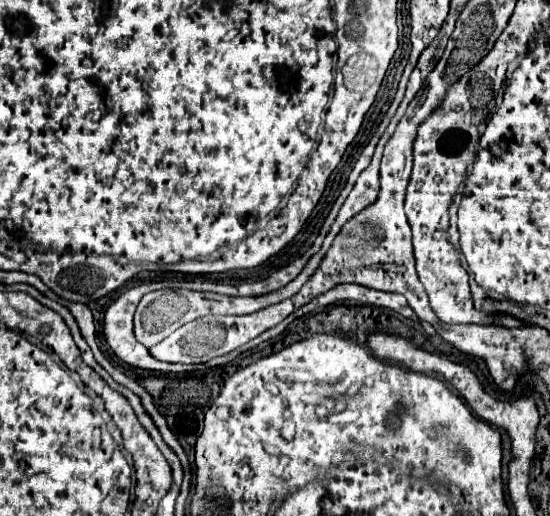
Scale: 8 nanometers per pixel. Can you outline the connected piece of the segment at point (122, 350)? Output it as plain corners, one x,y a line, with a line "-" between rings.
163,281
144,282
132,287
132,289
128,289
128,291
124,291
124,293
108,307
108,311
106,311
106,317
104,317
104,335
106,335
108,345
114,349
114,353
116,353
122,361
126,361
128,365
134,365
134,367
140,367
140,369
162,371
162,373
186,373
186,371
192,369
192,365
174,365
174,363
156,361
156,359
150,355
150,351
148,351
144,345
140,345
140,343
136,341
134,331
132,331
132,315
134,315
134,311
136,311
136,305
140,303
140,297
144,297
144,295
150,293
150,291
159,289
163,289

